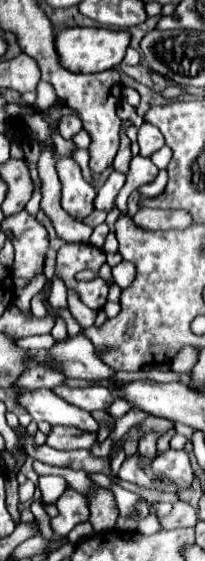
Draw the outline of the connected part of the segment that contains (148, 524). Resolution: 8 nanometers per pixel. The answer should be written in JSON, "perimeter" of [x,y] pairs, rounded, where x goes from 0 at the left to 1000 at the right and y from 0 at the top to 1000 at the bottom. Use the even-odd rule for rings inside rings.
{"perimeter":[[[727,898],[727,902],[737,902],[737,920],[717,920],[698,930],[668,934],[668,948],[707,952],[707,955],[737,955],[737,952],[756,952],[766,945],[785,945],[761,913],[746,909],[746,898]]]}

